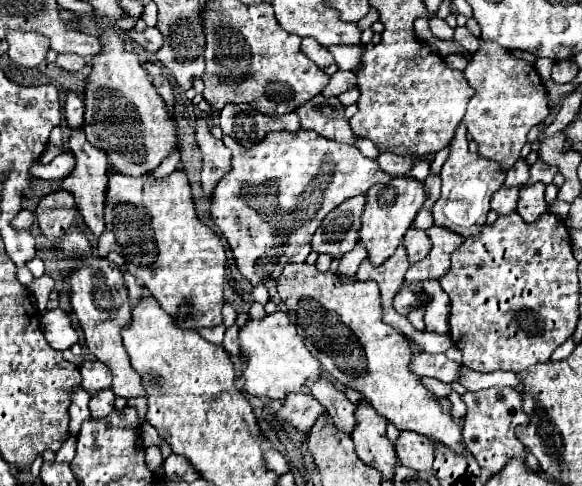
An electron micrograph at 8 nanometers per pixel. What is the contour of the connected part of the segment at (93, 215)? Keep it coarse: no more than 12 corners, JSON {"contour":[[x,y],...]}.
{"contour":[[70,129],[76,169],[62,181],[94,235],[104,229],[108,155]]}

